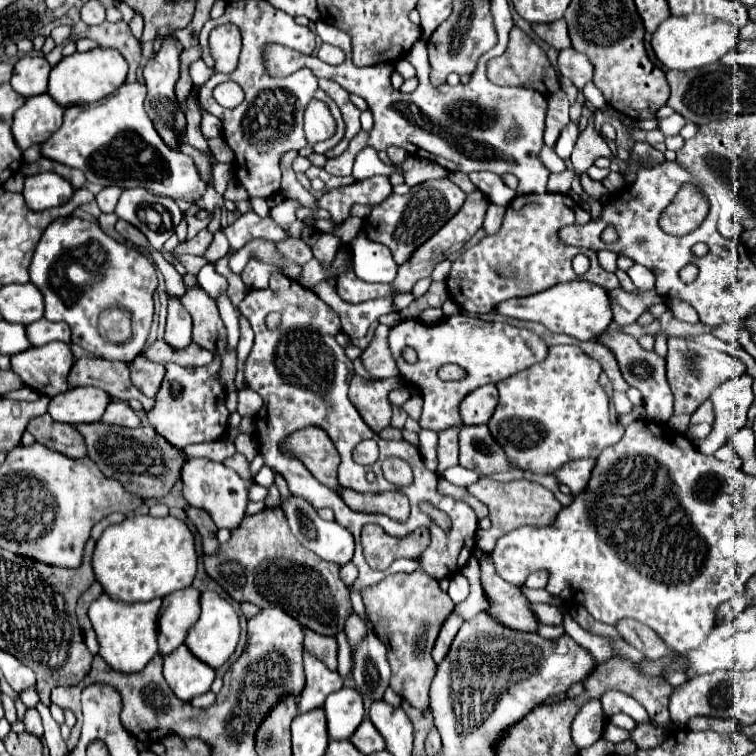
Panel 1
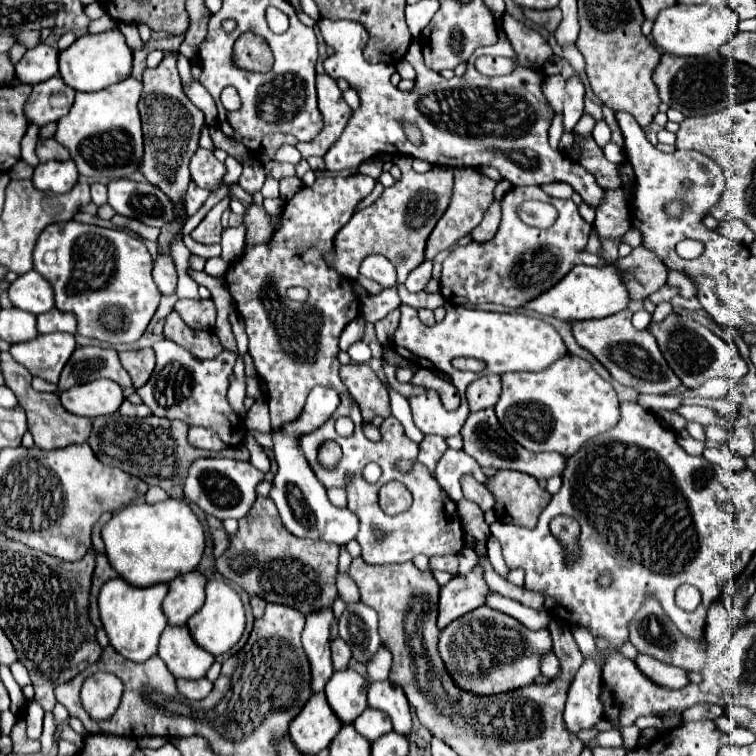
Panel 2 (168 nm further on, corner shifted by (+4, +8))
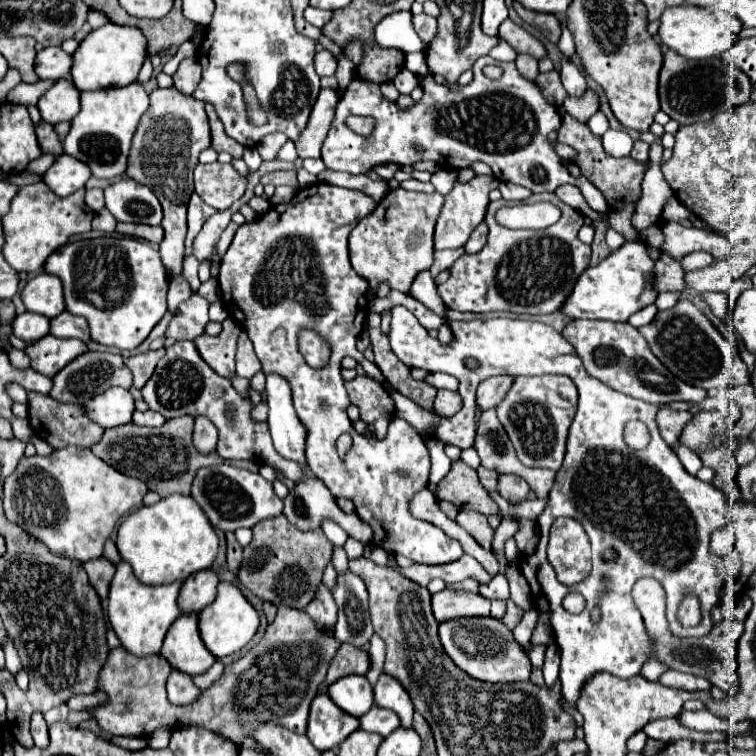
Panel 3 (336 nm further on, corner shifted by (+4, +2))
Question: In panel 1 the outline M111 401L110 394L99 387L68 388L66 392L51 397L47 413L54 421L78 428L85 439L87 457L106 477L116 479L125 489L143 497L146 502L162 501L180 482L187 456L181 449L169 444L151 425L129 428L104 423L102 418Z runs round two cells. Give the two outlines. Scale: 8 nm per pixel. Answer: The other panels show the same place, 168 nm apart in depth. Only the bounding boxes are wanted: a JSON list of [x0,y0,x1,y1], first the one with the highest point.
[[48,387,112,425],[75,420,187,502]]

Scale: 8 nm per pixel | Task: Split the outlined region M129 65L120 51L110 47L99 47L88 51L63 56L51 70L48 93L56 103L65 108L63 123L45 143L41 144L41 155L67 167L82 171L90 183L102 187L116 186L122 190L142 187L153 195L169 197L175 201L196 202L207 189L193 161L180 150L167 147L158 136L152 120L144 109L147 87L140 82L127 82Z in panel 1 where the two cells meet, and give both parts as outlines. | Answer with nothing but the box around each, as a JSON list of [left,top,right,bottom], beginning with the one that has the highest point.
[[48,47,129,108],[41,82,207,202]]

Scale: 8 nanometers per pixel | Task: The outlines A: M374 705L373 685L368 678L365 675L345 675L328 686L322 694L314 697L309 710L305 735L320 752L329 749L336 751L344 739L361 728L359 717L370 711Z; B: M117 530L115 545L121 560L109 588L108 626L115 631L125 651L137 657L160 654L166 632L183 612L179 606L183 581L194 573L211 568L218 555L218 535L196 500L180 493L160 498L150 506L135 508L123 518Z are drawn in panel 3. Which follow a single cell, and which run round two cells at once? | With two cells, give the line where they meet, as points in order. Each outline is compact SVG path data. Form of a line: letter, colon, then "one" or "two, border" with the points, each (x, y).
A: two, border (325, 689), (326, 693), (343, 710), (358, 718)
B: two, border (121, 560), (125, 560), (132, 572), (145, 584), (182, 581)

